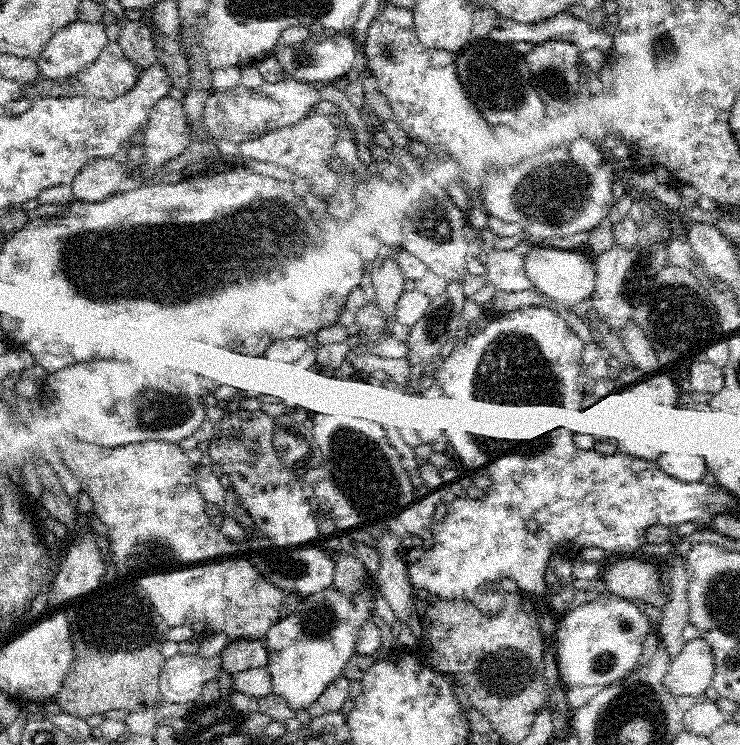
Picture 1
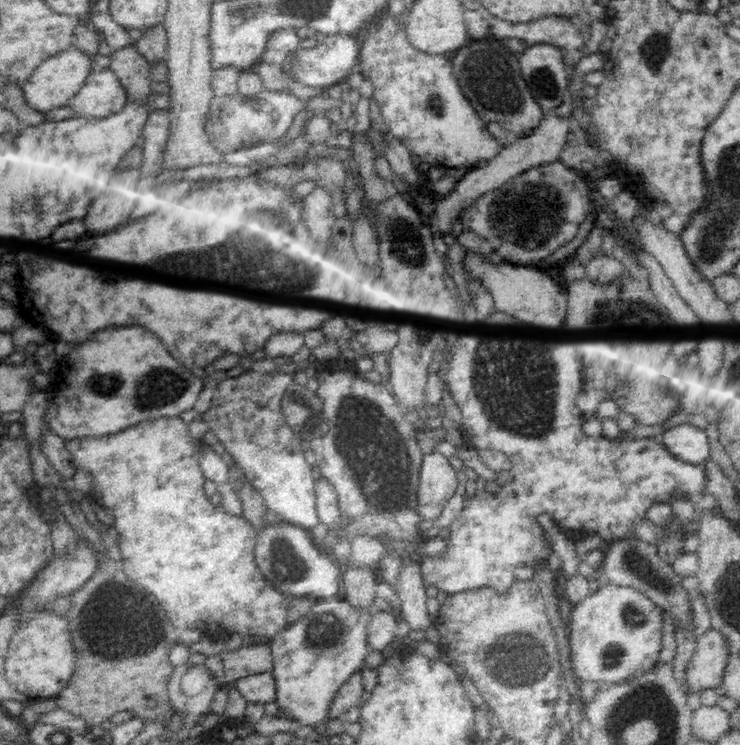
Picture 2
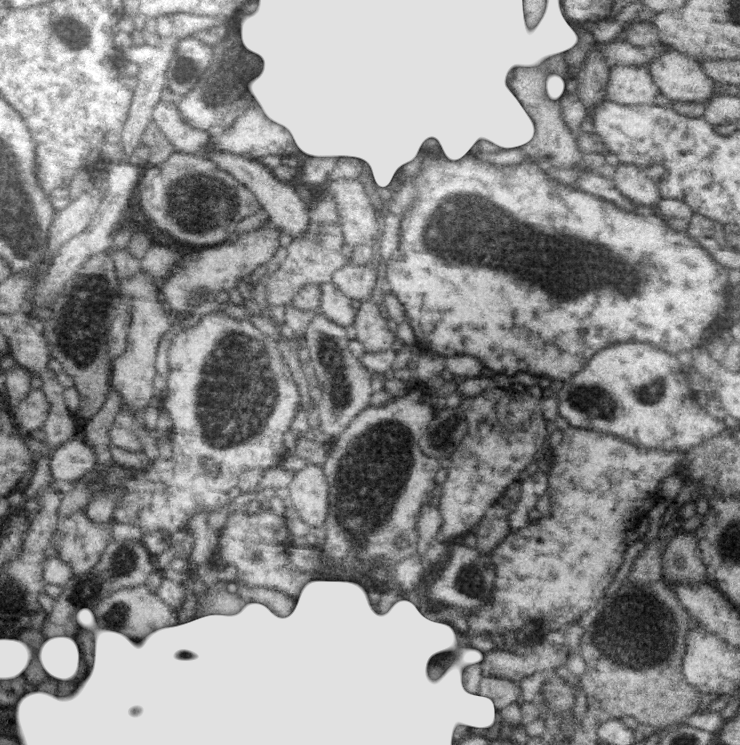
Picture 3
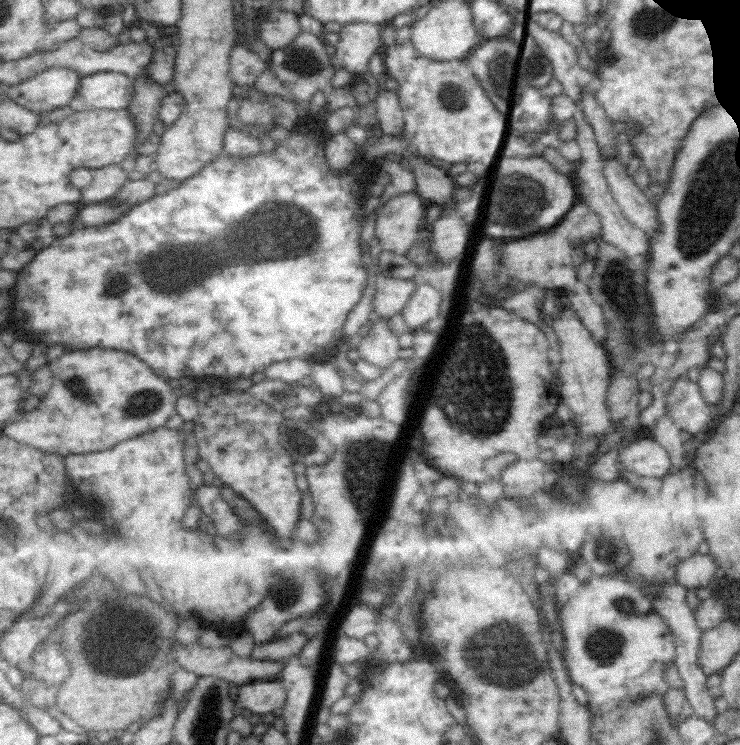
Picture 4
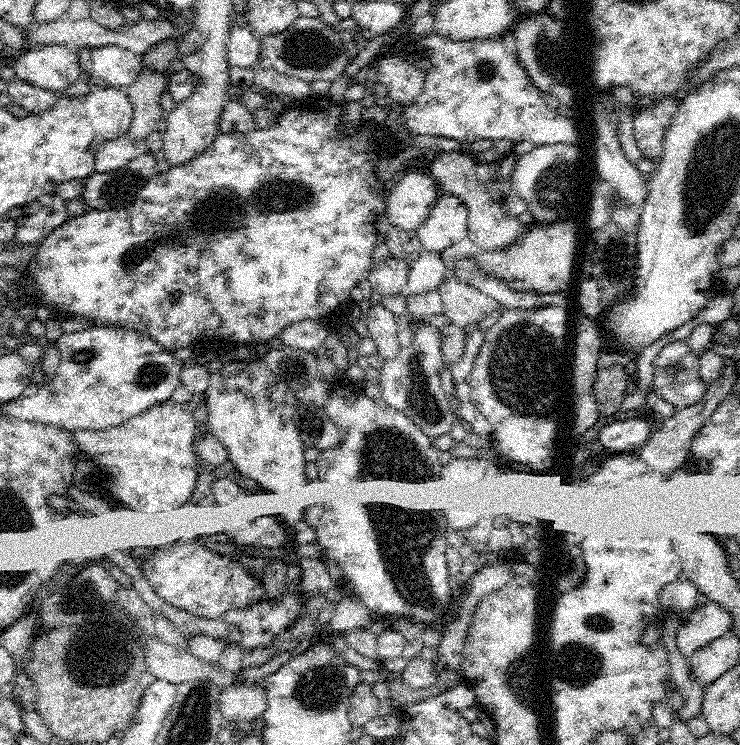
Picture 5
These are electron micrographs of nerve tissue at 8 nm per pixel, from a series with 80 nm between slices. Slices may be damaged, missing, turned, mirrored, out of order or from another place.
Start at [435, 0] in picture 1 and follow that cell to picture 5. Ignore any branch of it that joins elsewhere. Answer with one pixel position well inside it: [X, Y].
[481, 10]

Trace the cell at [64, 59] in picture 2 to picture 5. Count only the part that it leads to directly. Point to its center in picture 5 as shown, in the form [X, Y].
[55, 68]

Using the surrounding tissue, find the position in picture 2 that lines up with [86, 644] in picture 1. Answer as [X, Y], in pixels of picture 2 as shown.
[98, 647]

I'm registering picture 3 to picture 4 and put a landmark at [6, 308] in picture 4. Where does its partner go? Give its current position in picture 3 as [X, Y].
[728, 306]

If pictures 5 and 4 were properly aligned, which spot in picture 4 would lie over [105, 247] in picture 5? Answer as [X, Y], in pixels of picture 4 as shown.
[96, 273]

